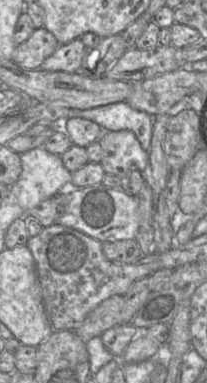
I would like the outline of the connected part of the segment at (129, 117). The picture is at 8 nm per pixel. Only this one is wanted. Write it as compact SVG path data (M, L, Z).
M116 102L92 109L69 109L70 117L80 117L97 123L104 131L131 130L142 148L149 151L153 116L132 108L127 102Z

